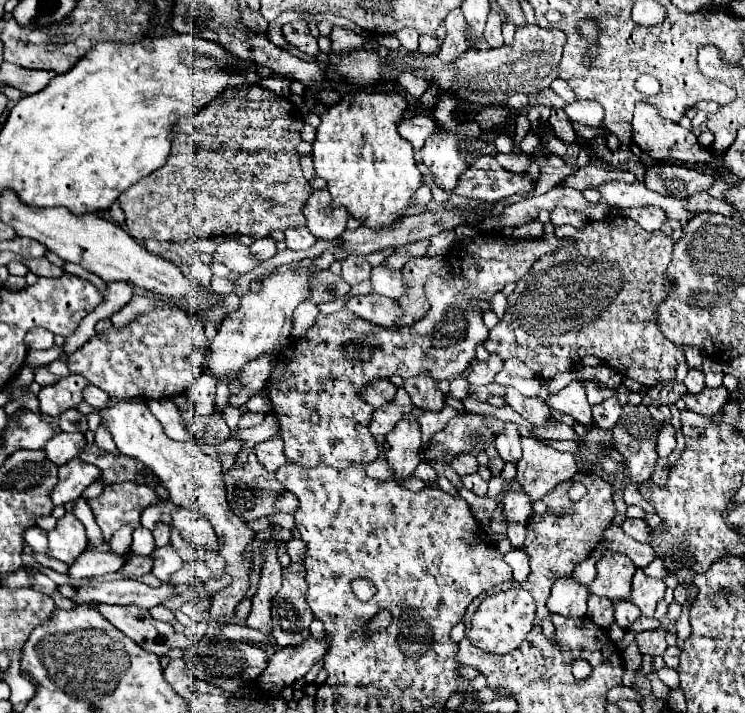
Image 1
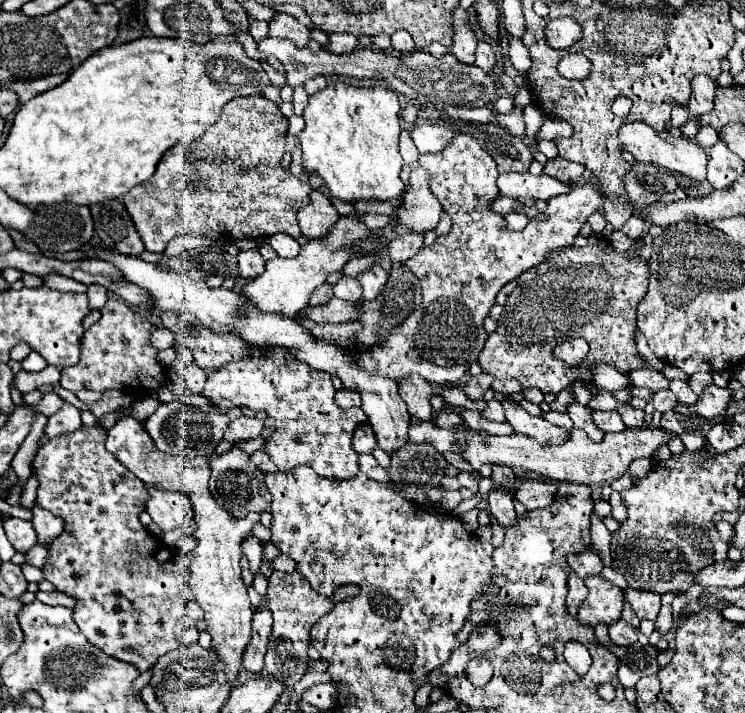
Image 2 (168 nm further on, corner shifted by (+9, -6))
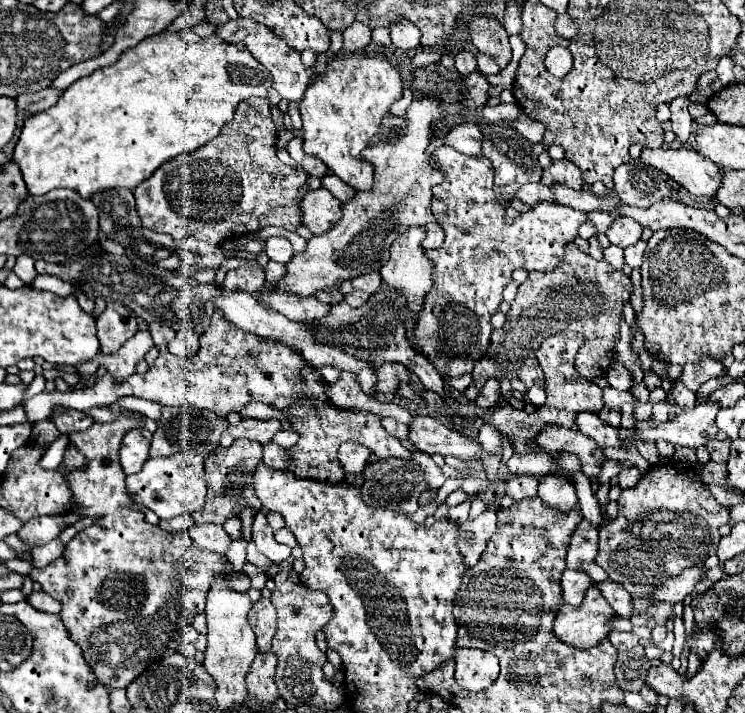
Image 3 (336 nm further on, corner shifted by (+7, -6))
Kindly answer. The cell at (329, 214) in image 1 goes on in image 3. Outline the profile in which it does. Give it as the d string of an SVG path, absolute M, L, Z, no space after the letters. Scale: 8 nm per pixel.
M311 190L303 198L303 224L315 234L327 232L341 218L341 202L327 190Z

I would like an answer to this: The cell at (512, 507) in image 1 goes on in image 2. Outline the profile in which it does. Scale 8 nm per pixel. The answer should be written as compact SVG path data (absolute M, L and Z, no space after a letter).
M523 482L521 488L515 492L515 498L527 508L527 510L535 510L535 508L545 508L549 504L555 502L557 496L557 484L549 484L549 482Z

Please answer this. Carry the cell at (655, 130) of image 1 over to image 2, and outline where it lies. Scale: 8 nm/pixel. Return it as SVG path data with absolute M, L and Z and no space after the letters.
M633 122L633 124L623 124L619 130L619 138L625 144L625 150L629 150L637 162L643 164L655 164L661 168L667 168L671 172L683 174L691 180L705 180L707 174L707 154L705 150L687 140L687 138L673 138L669 132L655 132L651 126L643 124L643 122Z

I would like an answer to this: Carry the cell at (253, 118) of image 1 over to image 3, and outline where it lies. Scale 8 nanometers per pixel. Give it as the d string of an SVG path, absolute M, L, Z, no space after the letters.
M251 96L239 102L233 120L211 142L181 160L189 168L169 168L167 162L133 190L141 226L177 240L193 236L209 244L237 240L265 226L283 226L295 232L303 216L299 190L309 176L283 164L277 158L275 142L277 128L271 120L269 100Z

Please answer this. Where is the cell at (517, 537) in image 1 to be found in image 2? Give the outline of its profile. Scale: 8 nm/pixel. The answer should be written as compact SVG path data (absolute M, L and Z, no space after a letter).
M499 486L499 488L493 488L489 492L489 498L487 498L489 512L499 520L499 524L503 528L507 528L509 524L513 524L513 520L515 520L513 500L511 500L511 496L507 492L509 492L507 486Z

